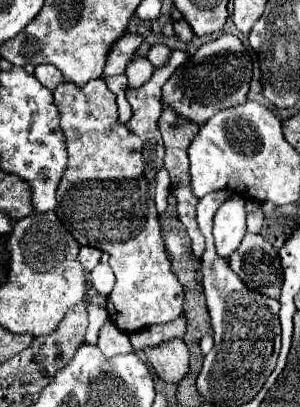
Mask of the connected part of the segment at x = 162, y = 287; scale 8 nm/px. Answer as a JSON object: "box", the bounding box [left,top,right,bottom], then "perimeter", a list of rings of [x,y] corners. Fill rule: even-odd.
{"box":[52,50,188,334],"perimeter":[[[172,50],[170,62],[162,68],[154,70],[154,76],[142,86],[142,88],[128,88],[126,98],[134,108],[132,122],[126,126],[118,124],[118,110],[114,102],[114,94],[106,88],[106,82],[102,78],[90,80],[86,86],[78,88],[76,84],[62,82],[52,94],[54,104],[60,114],[60,128],[66,142],[68,152],[68,168],[58,184],[56,190],[56,214],[66,224],[68,232],[74,236],[78,244],[88,244],[88,236],[92,240],[92,246],[98,246],[98,250],[110,254],[110,266],[116,274],[116,284],[112,294],[108,296],[106,310],[110,314],[110,320],[124,330],[126,334],[132,334],[136,330],[142,330],[146,326],[154,324],[166,324],[176,320],[182,314],[184,304],[184,288],[170,270],[170,260],[164,248],[162,230],[158,222],[158,210],[154,204],[154,174],[164,168],[164,144],[158,130],[158,118],[162,114],[162,86],[172,76],[172,72],[188,60],[188,54],[180,50]],[[98,236],[116,236],[118,240],[100,240]]]}

